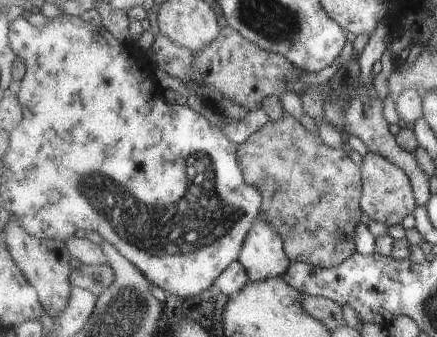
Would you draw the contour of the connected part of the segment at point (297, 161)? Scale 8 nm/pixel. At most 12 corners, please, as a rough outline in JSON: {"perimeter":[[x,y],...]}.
{"perimeter":[[286,113],[239,148],[291,262],[356,252],[363,174]]}

